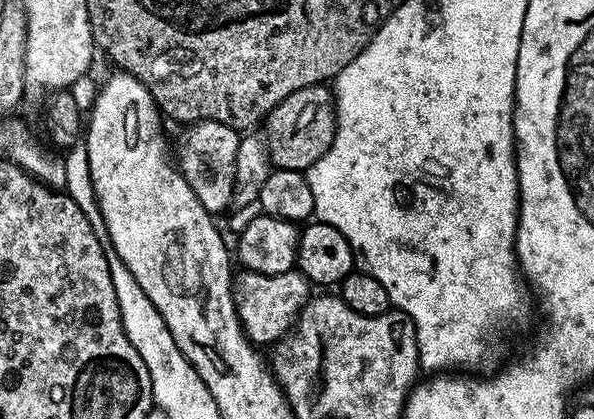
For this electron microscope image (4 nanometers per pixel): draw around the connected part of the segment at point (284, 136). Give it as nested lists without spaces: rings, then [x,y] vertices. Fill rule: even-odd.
[[[316,83],[307,89],[291,93],[263,120],[263,138],[269,149],[269,162],[274,168],[308,172],[331,149],[337,133],[337,105],[335,95],[328,86]]]

